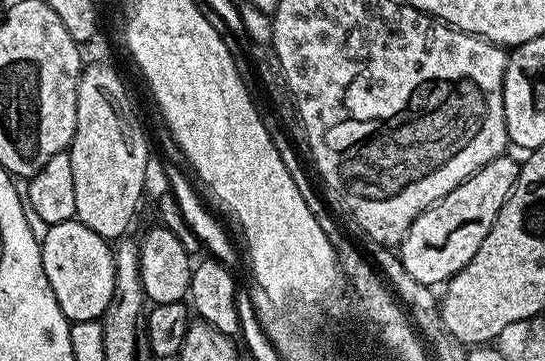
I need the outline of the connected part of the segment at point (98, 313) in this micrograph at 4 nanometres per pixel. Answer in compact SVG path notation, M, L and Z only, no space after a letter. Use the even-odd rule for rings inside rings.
M74 219L50 225L40 243L43 271L65 318L71 323L100 322L115 291L115 259L110 242Z

